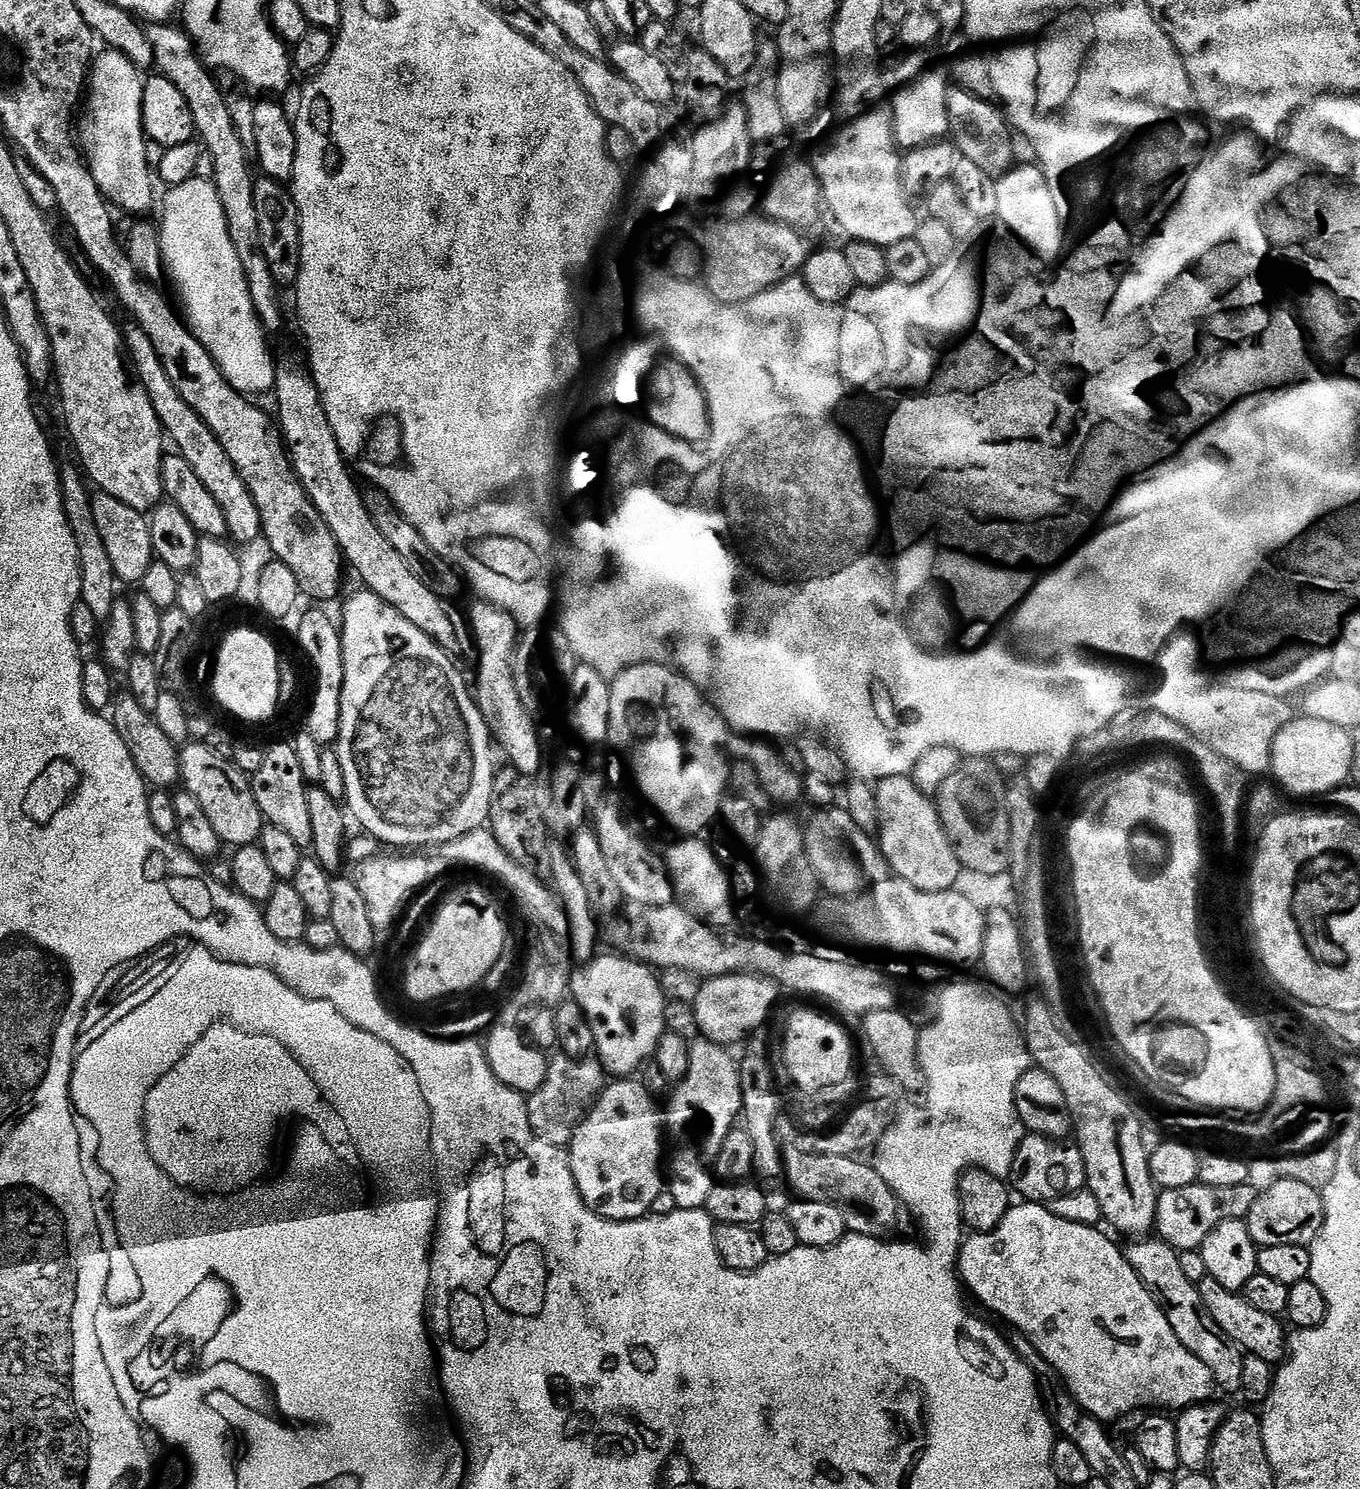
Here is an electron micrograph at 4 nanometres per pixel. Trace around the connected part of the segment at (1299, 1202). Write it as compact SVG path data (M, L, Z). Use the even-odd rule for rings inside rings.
M1270 1184L1263 1189L1264 1193L1248 1205L1248 1215L1243 1217L1242 1228L1253 1248L1261 1253L1269 1254L1277 1250L1307 1249L1320 1232L1320 1216L1318 1208L1312 1205L1313 1197L1305 1189L1294 1184Z

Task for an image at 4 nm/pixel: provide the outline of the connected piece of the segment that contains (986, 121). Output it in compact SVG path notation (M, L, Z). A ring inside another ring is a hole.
M959 86L953 87L948 94L948 118L950 136L957 153L970 158L970 162L975 162L981 170L986 170L986 174L997 178L1005 176L1017 163L1010 125L1005 113L993 101L978 98Z

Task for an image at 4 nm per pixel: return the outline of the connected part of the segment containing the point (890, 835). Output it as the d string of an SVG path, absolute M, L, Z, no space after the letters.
M911 775L891 776L875 785L880 815L878 847L883 863L892 867L891 875L897 880L910 882L918 890L927 892L951 892L957 887L962 873L962 865L956 856L956 848L940 821L940 810L937 801L924 793L912 779Z

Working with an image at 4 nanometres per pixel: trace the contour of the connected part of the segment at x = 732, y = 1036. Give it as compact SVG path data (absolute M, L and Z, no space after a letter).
M759 971L727 972L724 976L710 976L701 983L694 1005L699 1035L705 1040L733 1046L741 1040L747 1041L755 1028L760 1028L768 1020L768 1011L780 996L781 985L775 976Z

